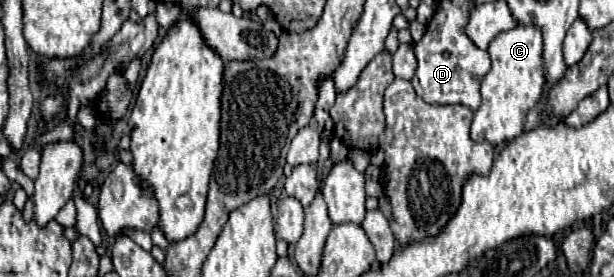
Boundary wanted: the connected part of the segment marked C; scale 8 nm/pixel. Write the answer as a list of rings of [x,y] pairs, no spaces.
[[[516,26],[508,32],[498,34],[490,46],[488,54],[492,60],[490,72],[482,80],[482,104],[474,112],[470,126],[470,138],[474,142],[490,142],[492,146],[512,142],[522,134],[522,118],[526,110],[534,108],[542,96],[542,34],[536,26]]]

